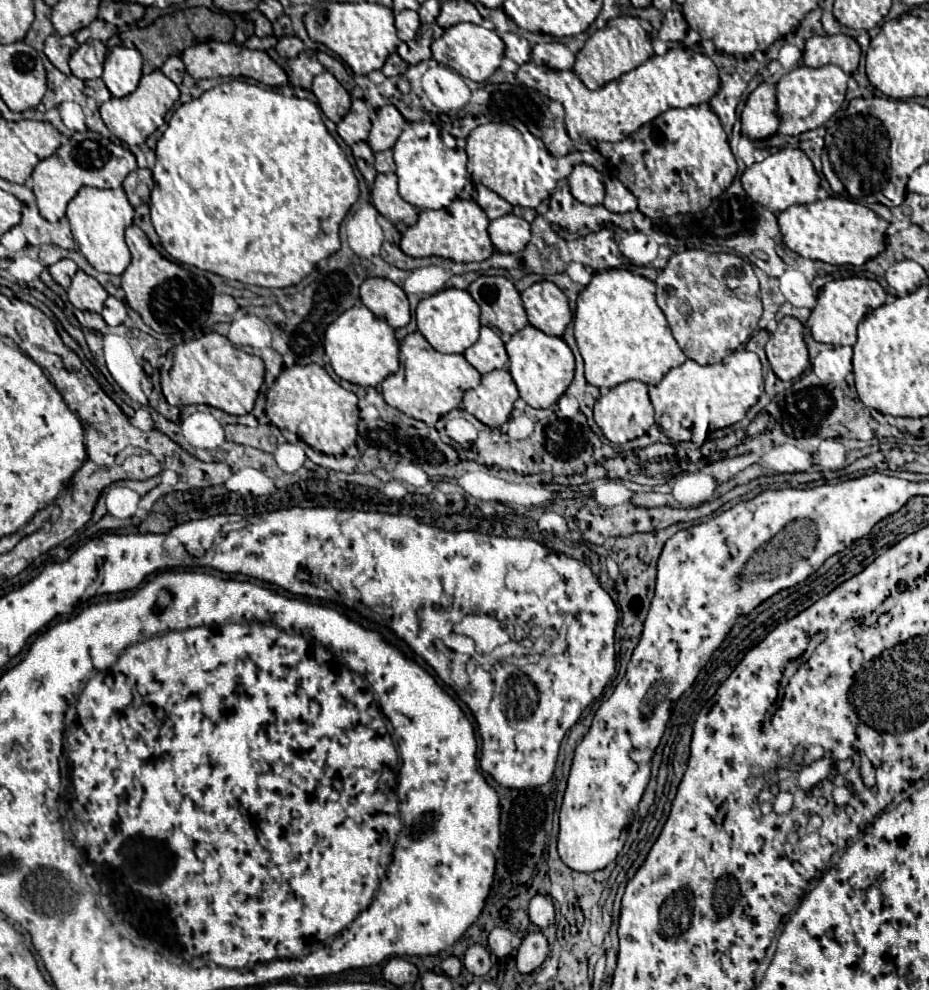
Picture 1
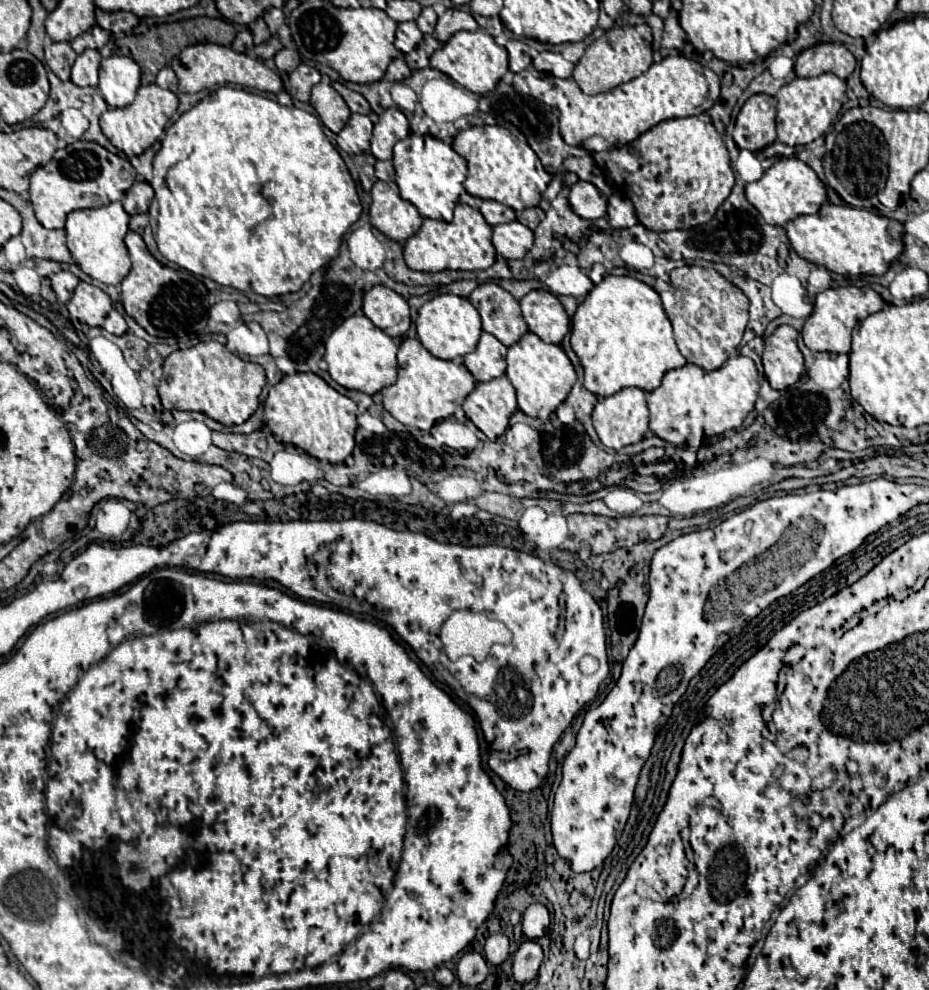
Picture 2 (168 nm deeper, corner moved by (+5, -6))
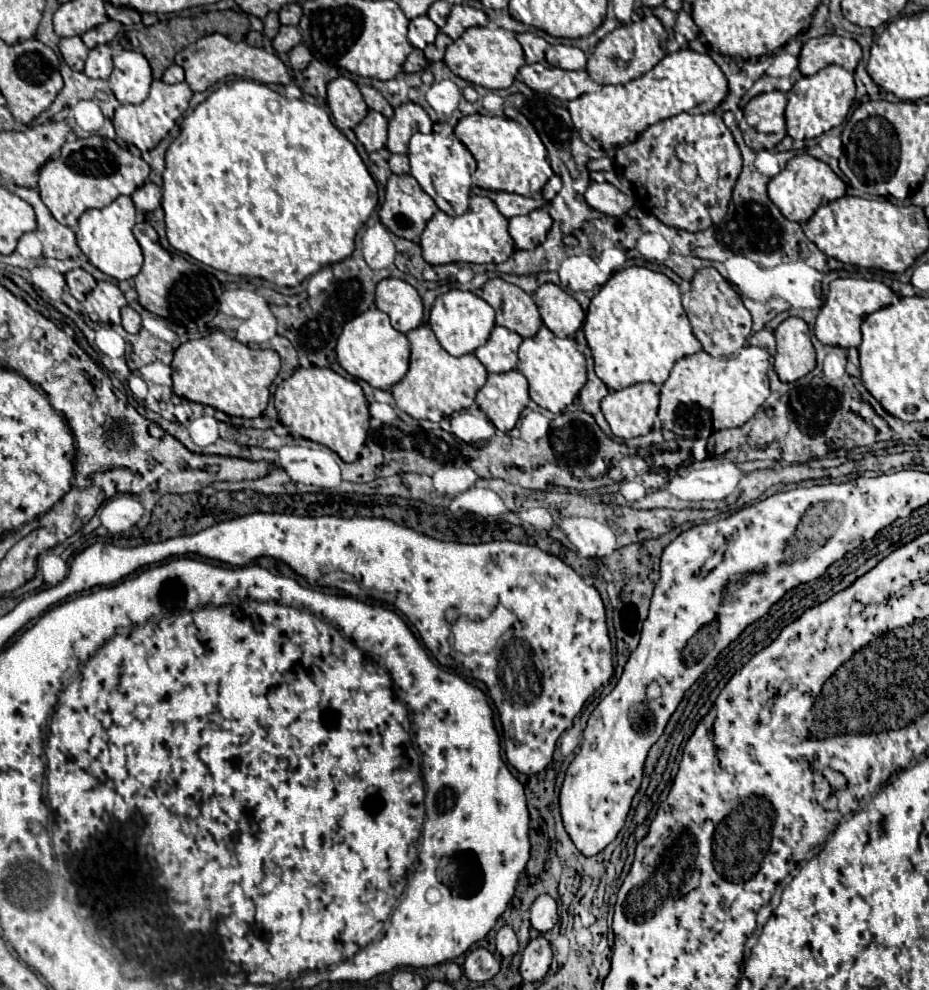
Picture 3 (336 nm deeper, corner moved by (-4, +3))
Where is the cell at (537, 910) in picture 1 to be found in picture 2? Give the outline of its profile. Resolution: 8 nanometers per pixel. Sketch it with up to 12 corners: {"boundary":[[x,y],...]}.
{"boundary":[[533,903],[523,913],[523,933],[539,939],[549,929],[549,911]]}

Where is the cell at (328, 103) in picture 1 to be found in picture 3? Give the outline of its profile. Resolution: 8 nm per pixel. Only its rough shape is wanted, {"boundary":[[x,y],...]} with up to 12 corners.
{"boundary":[[350,78],[326,86],[328,108],[340,130],[354,128],[368,112]]}

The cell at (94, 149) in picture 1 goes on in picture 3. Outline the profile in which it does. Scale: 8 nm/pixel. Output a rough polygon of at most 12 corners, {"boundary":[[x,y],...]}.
{"boundary":[[104,136],[76,138],[40,170],[40,198],[74,226],[148,180]]}

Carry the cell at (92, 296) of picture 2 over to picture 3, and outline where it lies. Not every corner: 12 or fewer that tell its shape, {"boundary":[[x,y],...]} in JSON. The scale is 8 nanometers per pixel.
{"boundary":[[98,282],[82,302],[94,322],[120,324],[126,298],[114,282]]}

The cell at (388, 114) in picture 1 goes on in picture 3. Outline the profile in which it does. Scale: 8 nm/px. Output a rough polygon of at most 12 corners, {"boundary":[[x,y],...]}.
{"boundary":[[406,102],[388,120],[388,144],[394,154],[408,152],[414,132],[430,132],[424,108]]}

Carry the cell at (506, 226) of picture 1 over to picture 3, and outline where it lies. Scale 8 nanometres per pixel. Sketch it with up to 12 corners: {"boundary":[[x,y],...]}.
{"boundary":[[532,210],[508,220],[508,232],[522,250],[544,242],[552,218]]}

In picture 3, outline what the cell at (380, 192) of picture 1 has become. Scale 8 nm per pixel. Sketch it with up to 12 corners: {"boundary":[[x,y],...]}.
{"boundary":[[392,174],[378,216],[416,240],[438,206],[410,174]]}

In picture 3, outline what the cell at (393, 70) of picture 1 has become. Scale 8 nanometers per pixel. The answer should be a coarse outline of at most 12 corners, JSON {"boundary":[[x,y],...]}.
{"boundary":[[412,50],[404,72],[422,72],[428,66],[422,50]]}

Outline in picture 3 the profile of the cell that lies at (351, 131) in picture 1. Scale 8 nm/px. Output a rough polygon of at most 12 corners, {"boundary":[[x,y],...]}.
{"boundary":[[368,110],[354,128],[366,152],[384,148],[388,120]]}

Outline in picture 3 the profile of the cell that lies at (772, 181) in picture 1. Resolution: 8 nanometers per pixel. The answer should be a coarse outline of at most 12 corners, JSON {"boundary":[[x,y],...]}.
{"boundary":[[806,152],[768,182],[788,220],[806,222],[846,194],[826,162]]}

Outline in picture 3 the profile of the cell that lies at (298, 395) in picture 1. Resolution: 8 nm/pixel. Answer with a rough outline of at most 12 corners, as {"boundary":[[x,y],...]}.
{"boundary":[[296,368],[274,394],[292,438],[354,462],[368,432],[360,384]]}

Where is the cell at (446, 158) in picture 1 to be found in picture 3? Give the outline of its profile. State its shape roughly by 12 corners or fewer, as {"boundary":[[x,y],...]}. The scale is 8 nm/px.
{"boundary":[[456,136],[410,138],[410,174],[436,206],[468,208],[472,152]]}

